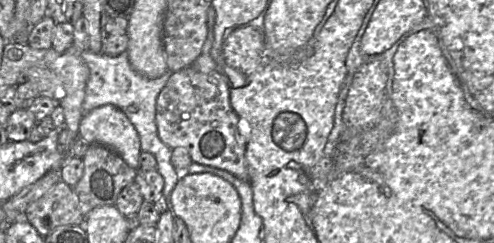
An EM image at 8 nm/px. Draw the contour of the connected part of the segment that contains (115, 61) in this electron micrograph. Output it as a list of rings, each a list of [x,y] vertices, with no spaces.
[[[85,50],[81,53],[81,57],[90,71],[82,105],[83,115],[106,104],[114,105],[126,114],[139,135],[141,150],[152,153],[157,160],[157,170],[164,178],[162,194],[167,200],[169,209],[169,198],[181,172],[176,170],[171,163],[172,149],[158,135],[156,102],[172,72],[168,70],[161,77],[155,79],[146,78],[131,67],[127,50],[117,56],[109,56],[105,53],[96,54],[90,50]]]

